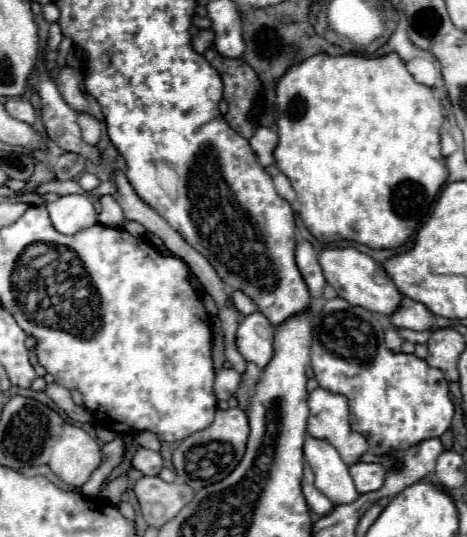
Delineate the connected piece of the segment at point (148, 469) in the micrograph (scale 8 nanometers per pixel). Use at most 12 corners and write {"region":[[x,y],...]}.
{"region":[[140,447],[132,457],[132,467],[142,475],[158,475],[162,457]]}

